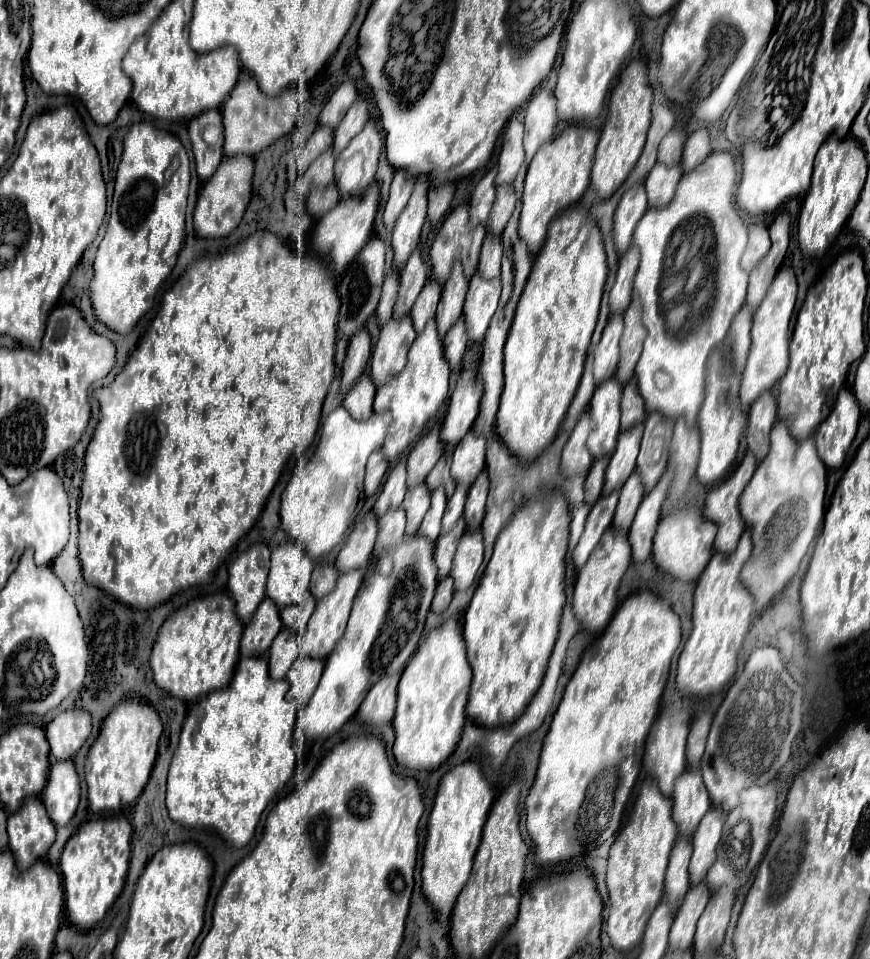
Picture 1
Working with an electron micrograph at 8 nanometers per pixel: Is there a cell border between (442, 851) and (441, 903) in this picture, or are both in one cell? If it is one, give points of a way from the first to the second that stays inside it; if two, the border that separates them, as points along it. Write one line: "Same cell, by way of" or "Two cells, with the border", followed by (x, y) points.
Same cell, by way of (442, 877)

